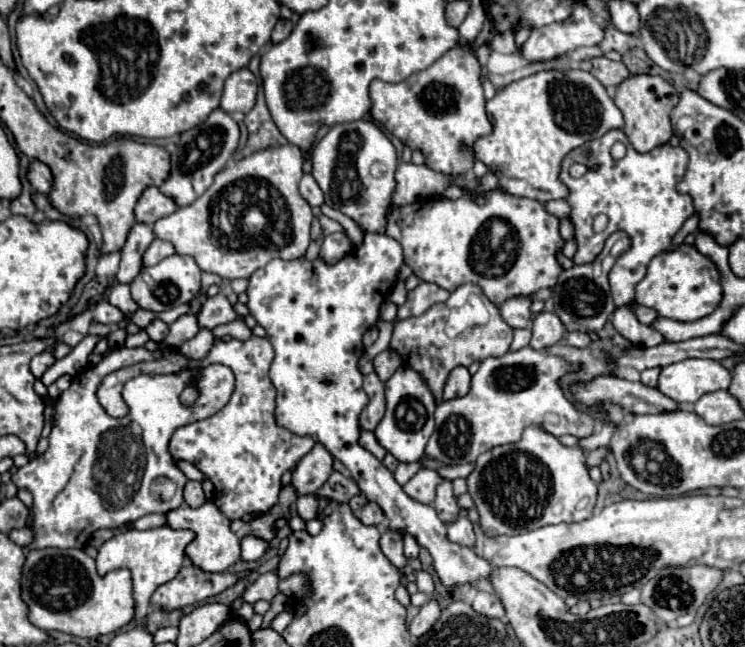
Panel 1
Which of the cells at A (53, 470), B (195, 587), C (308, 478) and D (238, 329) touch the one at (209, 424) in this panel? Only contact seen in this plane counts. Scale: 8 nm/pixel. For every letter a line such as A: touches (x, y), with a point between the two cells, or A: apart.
A: touches (211, 414)
B: apart
C: touches (304, 455)
D: touches (242, 340)

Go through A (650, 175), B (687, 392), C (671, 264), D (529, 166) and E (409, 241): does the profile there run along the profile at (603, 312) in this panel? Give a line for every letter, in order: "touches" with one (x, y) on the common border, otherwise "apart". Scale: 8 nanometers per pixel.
A: touches (609, 286)
B: apart
C: apart
D: apart
E: touches (557, 279)

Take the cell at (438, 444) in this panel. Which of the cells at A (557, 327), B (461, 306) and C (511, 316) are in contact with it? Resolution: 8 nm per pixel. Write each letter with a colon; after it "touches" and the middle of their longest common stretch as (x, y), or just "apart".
A: touches (535, 348)
B: touches (496, 356)
C: apart

